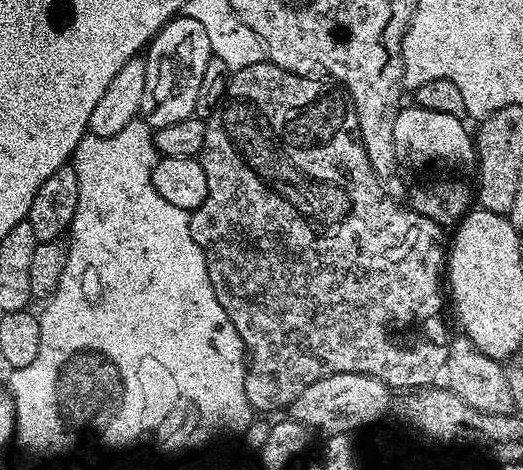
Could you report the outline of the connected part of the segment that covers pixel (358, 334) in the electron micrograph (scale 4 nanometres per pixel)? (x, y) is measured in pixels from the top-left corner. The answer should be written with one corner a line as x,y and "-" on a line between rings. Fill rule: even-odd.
267,60
233,71
229,75
222,101
205,121
201,117
191,116
180,120
180,124
168,124
153,131
154,147
161,157
193,158
200,155
202,166
210,166
208,196
204,196
204,204
190,214
192,240
196,240
204,252
206,271
216,292
216,300
220,300
220,308
228,312
228,320
232,320
240,340
246,346
246,395
255,411
291,407
296,396
300,396
308,384
316,384
316,380
327,378
329,374
367,374
379,378
391,388
400,386
406,392
433,386
443,377
450,351
446,322
441,318
444,286
438,283
438,269
444,266
443,227
399,204
386,193
383,183
369,174
369,162
358,135
359,130
358,114
341,86
322,76
293,74

